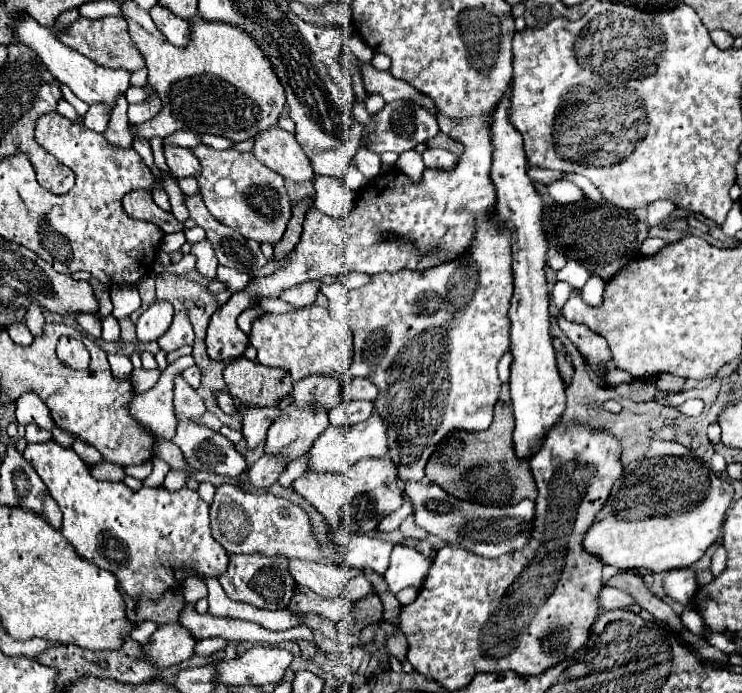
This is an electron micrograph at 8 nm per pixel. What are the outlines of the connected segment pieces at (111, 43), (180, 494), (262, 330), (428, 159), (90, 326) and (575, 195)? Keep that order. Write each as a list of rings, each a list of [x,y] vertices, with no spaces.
[[[106,16],[106,18],[98,18],[98,20],[78,18],[70,26],[70,30],[66,34],[58,34],[58,38],[62,42],[66,42],[70,48],[78,50],[84,56],[92,56],[94,62],[108,66],[108,68],[126,68],[126,70],[134,72],[144,66],[144,58],[142,58],[140,50],[136,48],[136,44],[132,42],[128,24],[124,22],[124,18],[116,18],[116,16]]]
[[[54,440],[42,444],[28,444],[22,454],[44,480],[52,498],[58,502],[64,520],[62,534],[70,540],[76,552],[88,562],[112,572],[118,578],[122,590],[136,598],[140,594],[156,600],[168,588],[180,588],[188,576],[218,576],[228,566],[228,552],[212,538],[208,504],[200,498],[196,490],[182,488],[168,492],[164,486],[148,488],[142,486],[138,492],[132,492],[124,482],[100,482],[90,476],[88,464],[78,458],[72,448],[64,448]]]
[[[316,304],[282,316],[264,314],[262,318],[254,320],[250,330],[250,342],[258,350],[260,364],[288,370],[292,380],[300,380],[310,374],[344,376],[352,364],[350,330],[338,326],[330,318],[326,308],[320,308]]]
[[[428,148],[422,156],[424,156],[426,166],[438,166],[438,168],[450,168],[450,166],[454,166],[454,158],[458,158],[456,154],[440,150],[440,148],[436,148],[436,150]]]
[[[74,312],[72,316],[74,316],[74,320],[82,326],[82,330],[84,330],[86,334],[100,338],[100,330],[102,330],[102,328],[100,328],[100,320],[96,320],[92,314],[86,314],[86,312]]]
[[[556,182],[556,184],[548,186],[546,190],[560,204],[576,204],[576,202],[584,204],[586,202],[584,200],[586,198],[584,192],[576,184],[572,184],[572,182]]]

